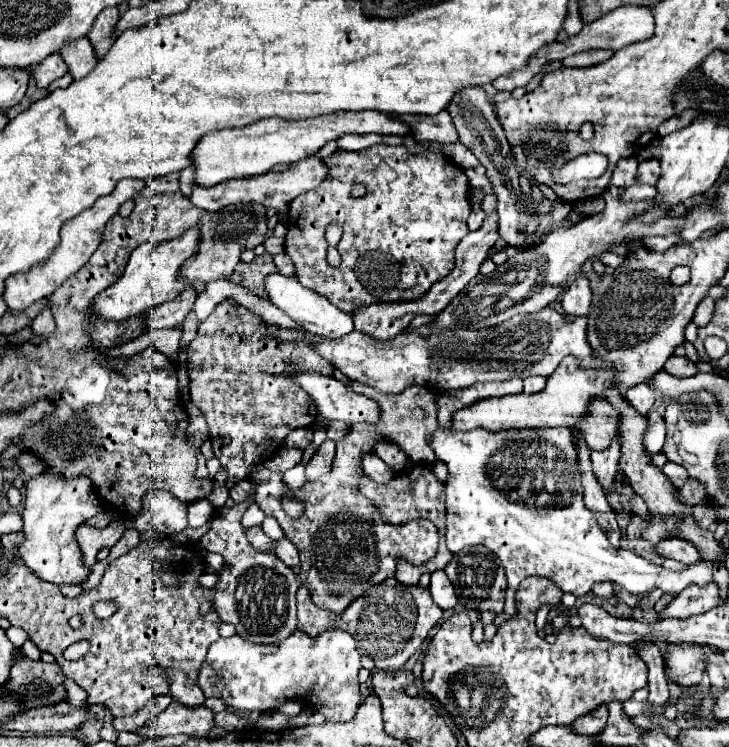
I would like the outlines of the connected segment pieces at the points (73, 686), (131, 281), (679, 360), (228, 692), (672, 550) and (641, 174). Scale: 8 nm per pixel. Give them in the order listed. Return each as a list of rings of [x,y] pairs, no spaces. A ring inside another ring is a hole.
[[[66,678],[64,681],[66,690],[68,691],[68,697],[66,701],[74,707],[82,707],[87,704],[88,695],[84,689],[78,686],[72,679]]]
[[[192,227],[188,229],[180,239],[168,241],[168,243],[144,243],[136,247],[130,253],[128,265],[124,273],[118,277],[116,283],[106,287],[100,295],[96,295],[94,303],[88,307],[88,319],[84,325],[84,331],[92,335],[96,329],[96,321],[116,321],[116,323],[126,323],[132,317],[138,317],[140,313],[148,311],[150,307],[158,307],[166,303],[166,299],[174,299],[182,287],[178,281],[178,269],[182,263],[196,253],[200,239],[200,229]]]
[[[670,357],[668,363],[664,365],[664,369],[676,377],[688,377],[688,375],[696,375],[698,373],[698,365],[692,363],[688,357]]]
[[[298,629],[272,645],[256,645],[238,635],[218,639],[208,649],[198,685],[206,697],[216,697],[236,711],[258,713],[276,711],[286,703],[286,691],[290,691],[290,699],[302,699],[304,707],[316,709],[328,723],[348,723],[362,703],[358,671],[360,653],[352,635],[324,631],[324,635],[310,637]]]
[[[666,539],[664,543],[656,545],[656,551],[662,555],[662,557],[670,557],[670,559],[676,559],[684,565],[692,565],[700,559],[696,547],[690,543],[690,541],[684,541],[684,539]]]
[[[646,159],[646,161],[640,161],[638,165],[638,179],[642,183],[648,183],[648,185],[654,185],[656,179],[660,175],[660,163],[656,159]]]

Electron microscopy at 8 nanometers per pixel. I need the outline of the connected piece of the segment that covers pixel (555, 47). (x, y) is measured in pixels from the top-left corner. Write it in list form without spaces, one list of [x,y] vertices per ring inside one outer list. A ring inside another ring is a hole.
[[[636,5],[618,7],[616,11],[610,11],[608,15],[602,15],[600,19],[596,19],[596,21],[592,21],[592,23],[586,23],[586,25],[582,27],[582,31],[580,31],[578,35],[570,37],[566,43],[552,43],[552,45],[544,47],[544,51],[538,51],[538,53],[530,59],[530,63],[528,63],[526,69],[514,71],[514,73],[510,73],[510,75],[506,75],[506,77],[500,77],[500,79],[492,81],[492,85],[494,85],[498,91],[512,91],[514,87],[524,87],[524,85],[540,71],[540,67],[542,67],[544,63],[548,63],[548,61],[556,61],[556,59],[560,61],[560,59],[564,59],[564,57],[568,57],[568,55],[572,55],[572,53],[590,51],[590,49],[614,49],[614,51],[618,51],[618,49],[622,49],[622,47],[626,47],[626,45],[632,45],[632,43],[636,43],[636,41],[650,39],[650,37],[654,35],[654,27],[656,27],[656,25],[654,25],[654,15],[652,15],[650,7],[636,7]]]

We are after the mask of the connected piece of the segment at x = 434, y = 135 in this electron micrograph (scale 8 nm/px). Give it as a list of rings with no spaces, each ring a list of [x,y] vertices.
[[[446,109],[434,117],[404,115],[404,123],[408,123],[408,127],[412,127],[412,139],[416,143],[422,143],[422,141],[438,141],[438,143],[446,143],[446,145],[458,143],[458,131]]]

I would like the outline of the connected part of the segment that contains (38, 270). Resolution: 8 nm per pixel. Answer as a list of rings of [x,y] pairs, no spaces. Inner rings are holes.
[[[122,179],[116,189],[106,195],[106,197],[100,197],[88,211],[80,213],[76,219],[72,219],[72,223],[68,221],[62,231],[60,231],[60,247],[50,255],[48,261],[44,261],[42,265],[36,265],[32,267],[28,273],[16,273],[12,277],[6,279],[6,291],[4,291],[4,303],[8,305],[8,311],[10,313],[22,313],[24,309],[28,309],[34,301],[42,299],[42,297],[50,297],[66,279],[70,279],[78,269],[82,269],[86,265],[86,261],[92,257],[92,253],[96,251],[96,247],[100,245],[100,239],[102,239],[102,233],[104,233],[104,227],[106,223],[118,215],[118,209],[124,201],[128,199],[134,199],[136,195],[140,195],[140,191],[144,191],[146,187],[146,181],[140,181],[140,179]]]

